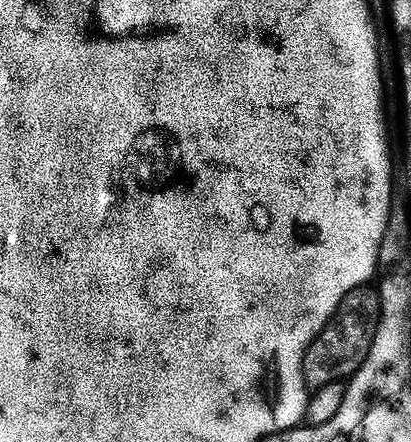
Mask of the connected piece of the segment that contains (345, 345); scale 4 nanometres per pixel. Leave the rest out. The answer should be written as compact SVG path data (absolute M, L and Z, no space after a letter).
M370 285L359 286L353 292L349 292L341 300L339 307L335 309L335 315L325 324L325 328L316 336L309 348L303 354L303 379L308 391L321 388L325 384L343 382L350 379L351 375L361 368L365 356L369 356L369 348L373 344L373 336L377 332L379 323L379 291Z

